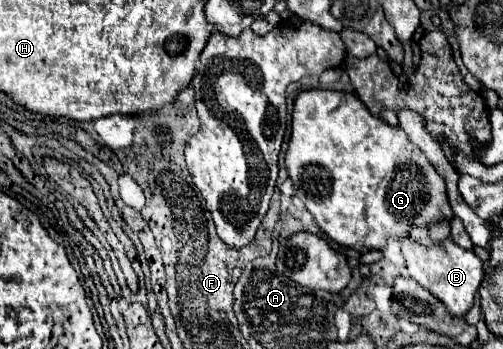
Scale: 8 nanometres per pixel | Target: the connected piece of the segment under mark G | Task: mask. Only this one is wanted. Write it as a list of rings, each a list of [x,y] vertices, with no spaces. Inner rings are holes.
[[[304,90],[298,94],[296,102],[294,102],[294,112],[292,112],[292,134],[290,134],[290,142],[288,142],[288,152],[286,152],[286,168],[288,168],[288,176],[294,184],[296,196],[300,200],[304,200],[306,210],[314,216],[314,220],[318,222],[318,226],[338,244],[348,246],[348,248],[364,248],[364,250],[384,250],[388,244],[388,238],[408,238],[412,224],[420,224],[420,226],[430,226],[434,222],[450,222],[454,218],[454,212],[450,208],[448,202],[448,194],[446,194],[446,182],[444,178],[436,172],[436,168],[430,164],[430,160],[426,158],[426,154],[414,146],[406,132],[400,126],[390,126],[388,122],[372,116],[368,112],[368,108],[354,96],[348,92],[330,92],[330,90]]]

